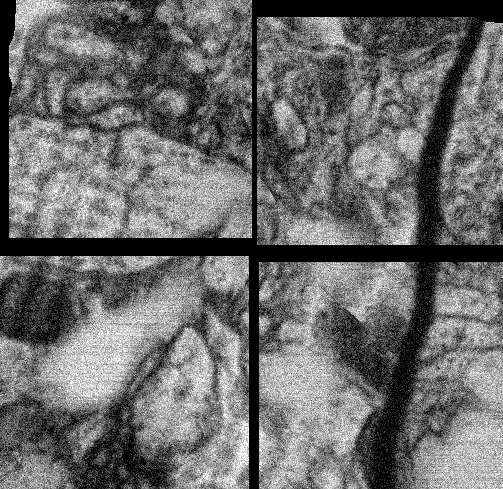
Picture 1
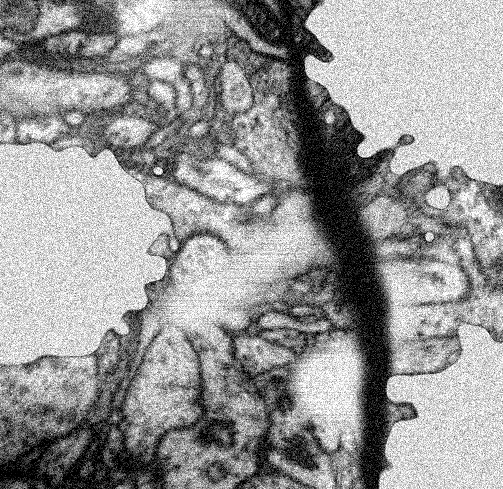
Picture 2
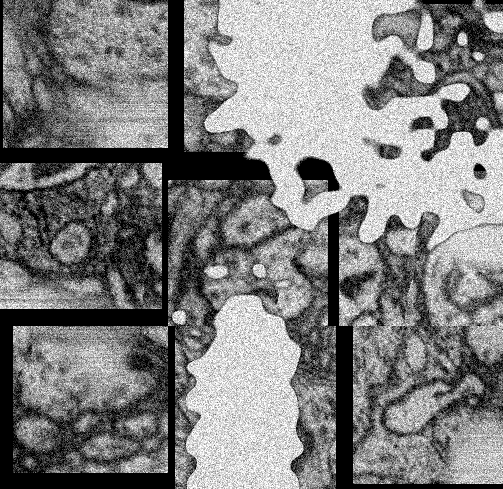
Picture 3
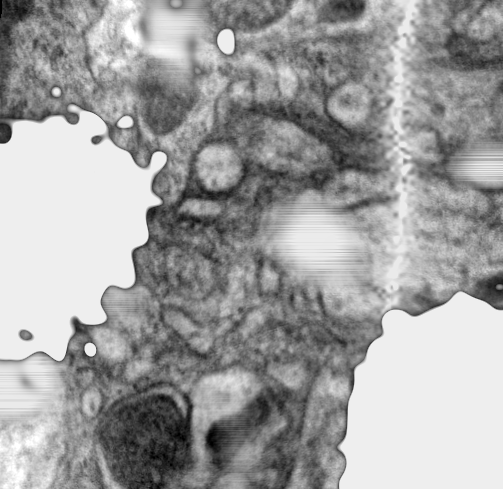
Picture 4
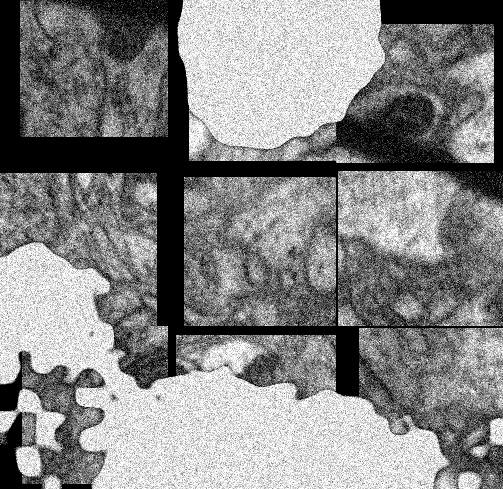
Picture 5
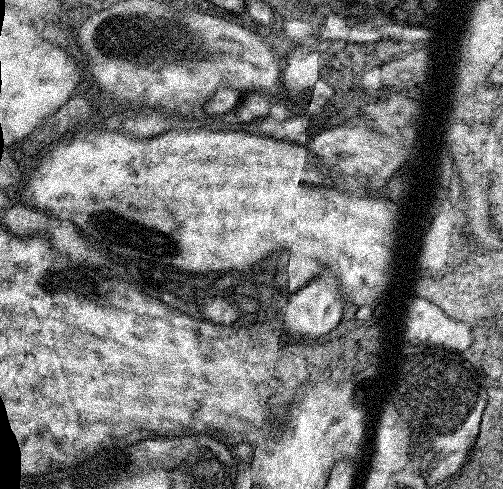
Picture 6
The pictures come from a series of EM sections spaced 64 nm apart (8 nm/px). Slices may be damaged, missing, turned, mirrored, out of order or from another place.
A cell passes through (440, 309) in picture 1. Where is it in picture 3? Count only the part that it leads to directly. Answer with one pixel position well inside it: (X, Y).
(411, 415)

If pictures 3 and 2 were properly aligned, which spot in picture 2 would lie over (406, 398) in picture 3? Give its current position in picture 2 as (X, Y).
(403, 265)

